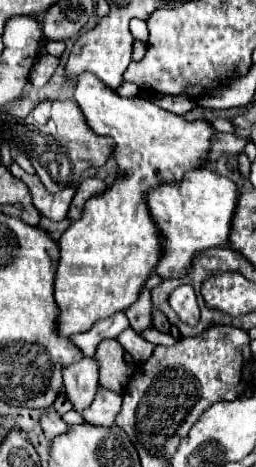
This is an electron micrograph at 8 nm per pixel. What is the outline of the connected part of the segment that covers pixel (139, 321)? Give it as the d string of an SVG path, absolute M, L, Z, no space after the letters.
M143 288L141 296L137 300L137 304L129 306L129 310L125 310L125 314L129 316L131 328L135 328L137 332L143 332L147 328L153 328L153 302L151 302L151 290Z

